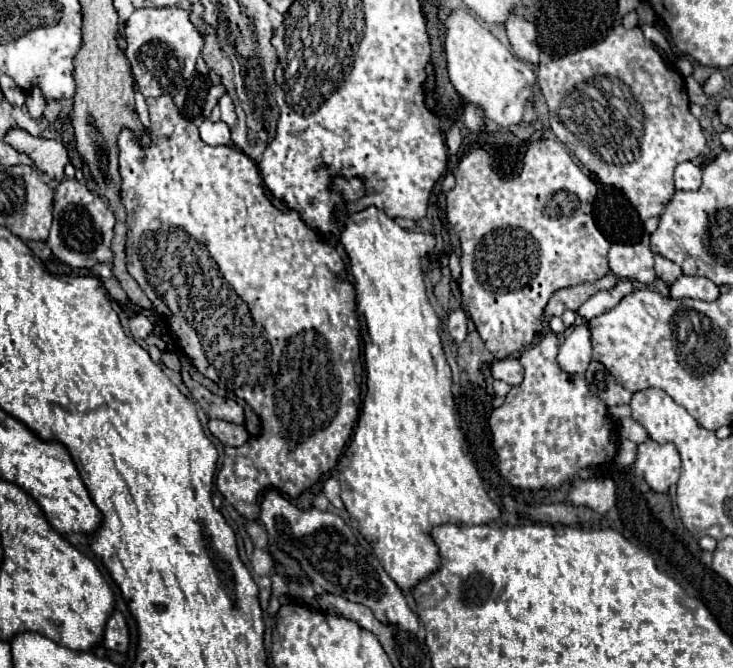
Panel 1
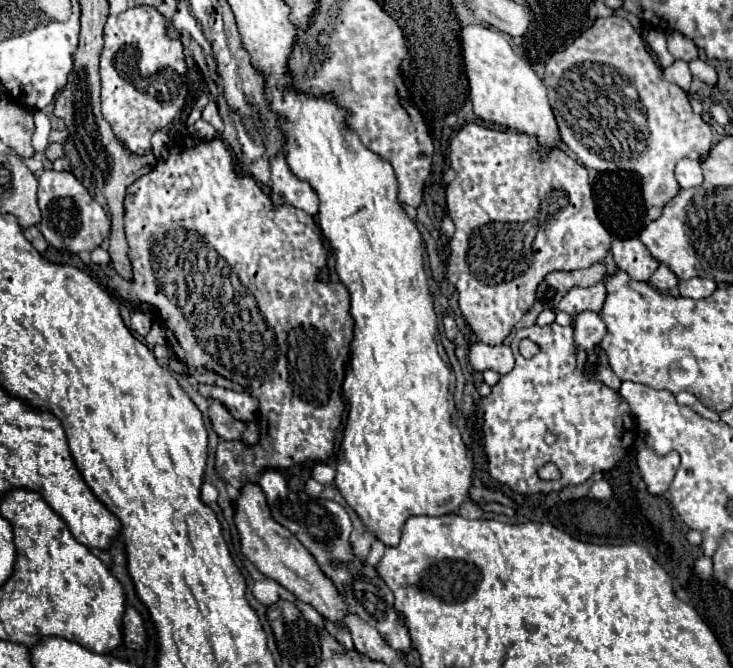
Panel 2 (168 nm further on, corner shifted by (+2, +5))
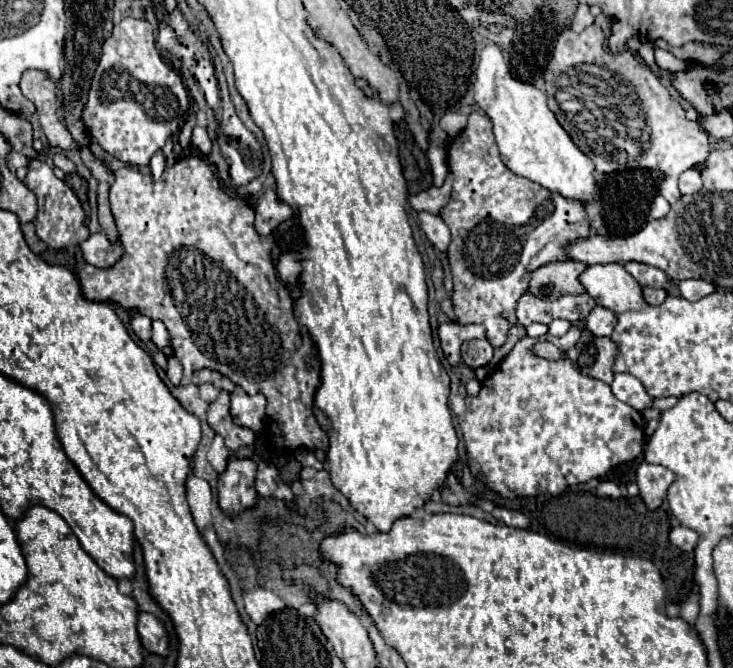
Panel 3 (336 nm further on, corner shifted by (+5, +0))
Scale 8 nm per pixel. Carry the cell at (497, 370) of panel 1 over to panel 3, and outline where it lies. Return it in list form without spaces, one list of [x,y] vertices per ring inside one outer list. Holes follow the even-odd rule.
[[[470,339],[462,343],[462,361],[472,369],[488,365],[492,361],[492,355],[494,349],[486,339]]]

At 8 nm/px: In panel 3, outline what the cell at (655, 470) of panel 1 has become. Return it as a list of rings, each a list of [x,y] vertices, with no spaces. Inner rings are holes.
[[[640,464],[636,469],[636,483],[640,489],[640,497],[644,499],[648,509],[654,511],[662,505],[662,501],[666,499],[666,491],[674,479],[676,475],[662,465]]]

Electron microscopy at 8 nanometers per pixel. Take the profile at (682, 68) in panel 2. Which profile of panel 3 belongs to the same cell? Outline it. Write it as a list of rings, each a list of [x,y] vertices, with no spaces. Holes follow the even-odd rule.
[[[650,41],[644,42],[642,46],[639,49],[639,54],[640,56],[644,59],[644,61],[647,63],[647,65],[650,67],[651,71],[658,77],[659,79],[661,78],[661,72],[659,70],[659,67],[655,63],[654,59],[654,46],[651,44]]]

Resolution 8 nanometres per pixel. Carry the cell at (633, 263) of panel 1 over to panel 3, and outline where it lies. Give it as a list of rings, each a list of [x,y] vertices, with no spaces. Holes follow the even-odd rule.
[[[630,261],[624,267],[642,287],[654,287],[654,289],[664,289],[664,291],[672,289],[672,281],[668,279],[668,275],[664,271],[652,267],[652,265]]]

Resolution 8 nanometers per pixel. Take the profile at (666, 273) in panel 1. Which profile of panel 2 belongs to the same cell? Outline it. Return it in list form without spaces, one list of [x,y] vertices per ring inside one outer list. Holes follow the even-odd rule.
[[[659,264],[659,268],[655,270],[655,274],[651,276],[651,284],[657,290],[671,290],[677,286],[677,276],[671,272],[671,268],[667,264]]]

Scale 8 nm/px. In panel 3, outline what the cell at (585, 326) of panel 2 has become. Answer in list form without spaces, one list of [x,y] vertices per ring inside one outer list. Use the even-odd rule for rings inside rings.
[[[596,305],[592,309],[592,313],[586,317],[586,327],[590,329],[590,333],[594,333],[598,337],[612,335],[612,331],[616,327],[616,315],[610,309],[604,309],[602,305]]]

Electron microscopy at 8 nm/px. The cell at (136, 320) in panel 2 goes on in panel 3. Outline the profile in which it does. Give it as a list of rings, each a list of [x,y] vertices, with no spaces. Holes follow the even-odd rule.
[[[136,315],[132,319],[132,329],[142,341],[148,341],[152,337],[152,319],[144,317],[144,315]]]

